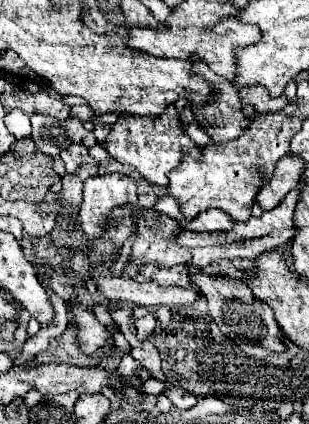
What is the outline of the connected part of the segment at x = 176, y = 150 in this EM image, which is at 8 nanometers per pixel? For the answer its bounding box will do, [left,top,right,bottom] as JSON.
[104,105,200,186]

